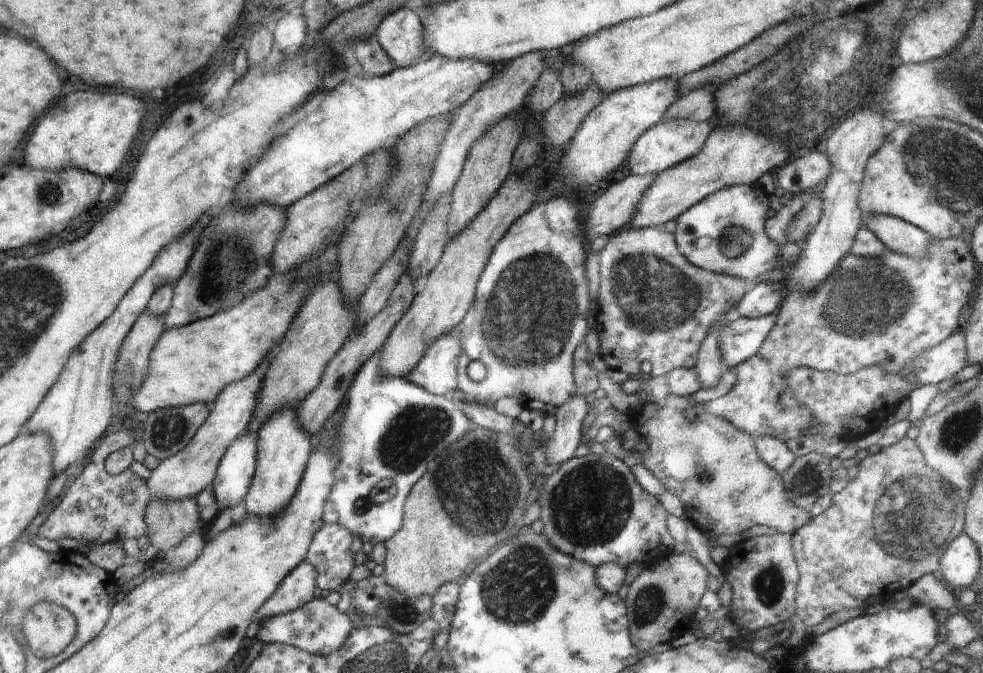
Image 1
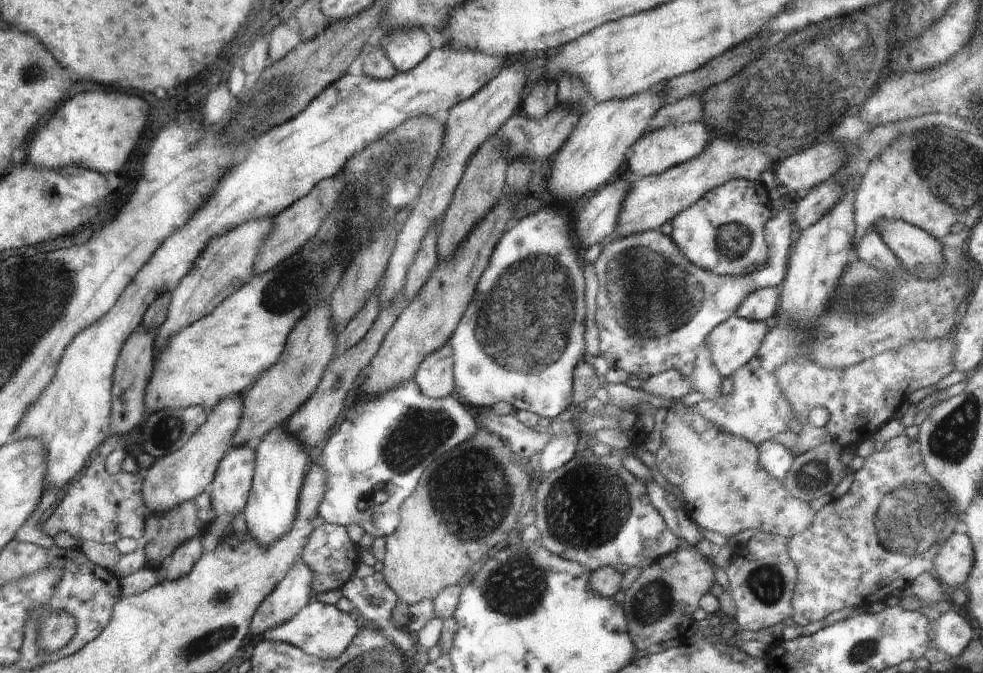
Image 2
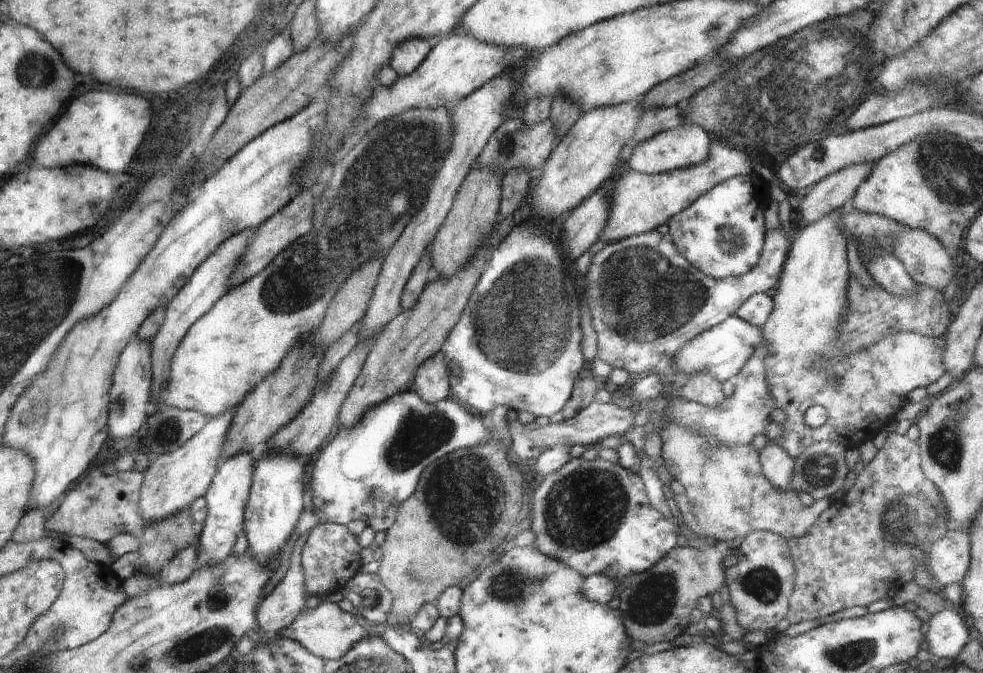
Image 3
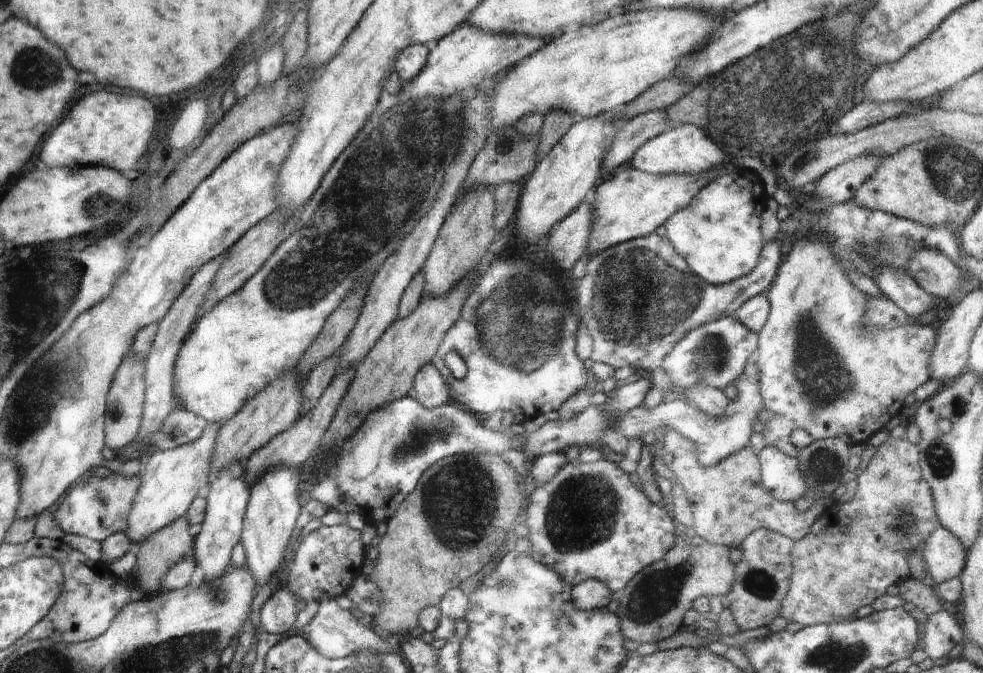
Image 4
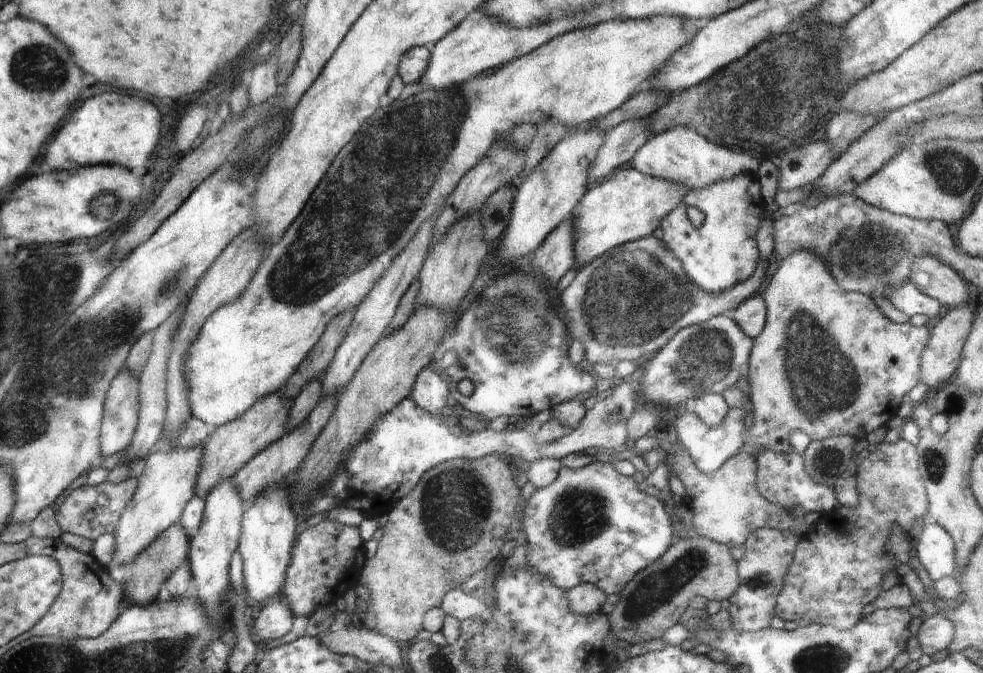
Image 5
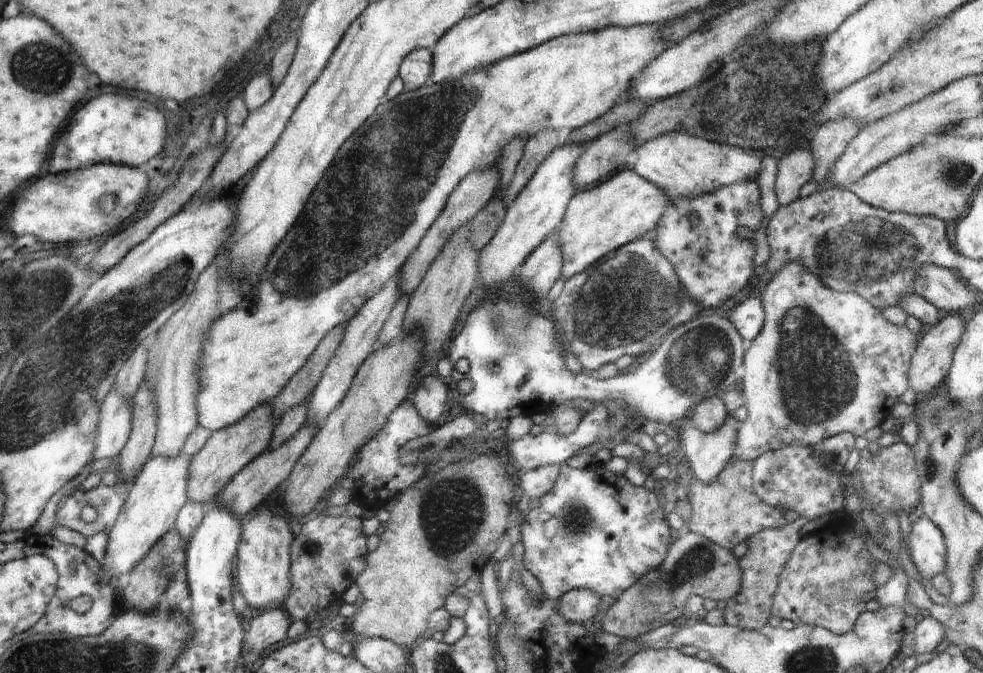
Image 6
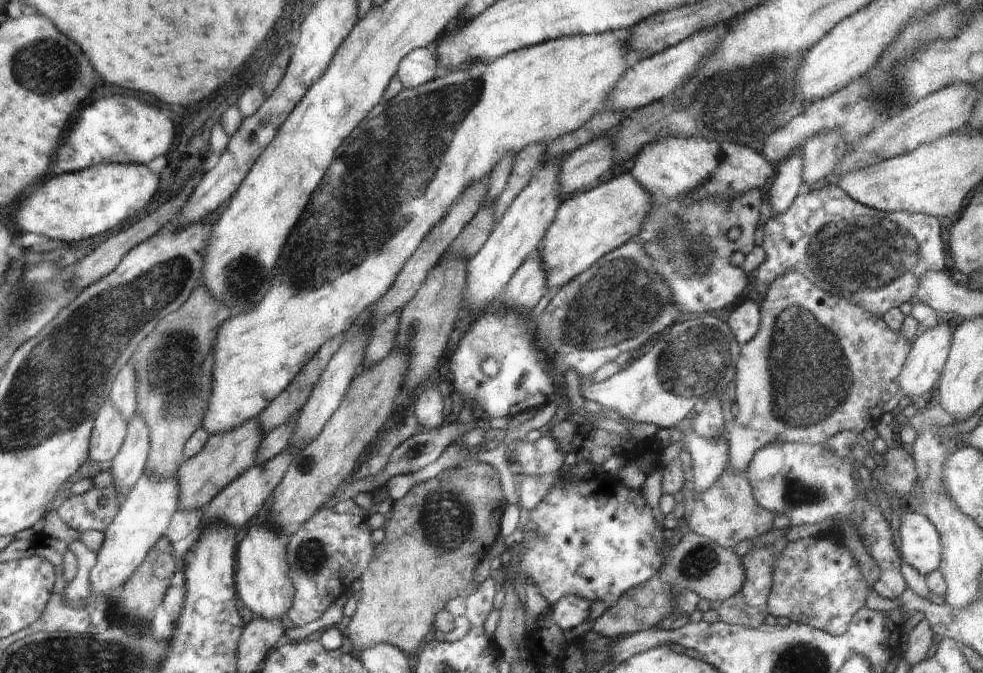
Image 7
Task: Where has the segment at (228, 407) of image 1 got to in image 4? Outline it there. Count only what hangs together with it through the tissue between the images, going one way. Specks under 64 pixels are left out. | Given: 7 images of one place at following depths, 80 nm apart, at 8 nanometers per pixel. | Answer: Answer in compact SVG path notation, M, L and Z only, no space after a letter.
M212 423L192 442L173 449L150 450L145 469L141 471L142 484L128 516L127 530L135 549L139 542L149 534L167 527L177 518L184 517L188 507L193 504L198 492L209 482L212 456L220 423Z

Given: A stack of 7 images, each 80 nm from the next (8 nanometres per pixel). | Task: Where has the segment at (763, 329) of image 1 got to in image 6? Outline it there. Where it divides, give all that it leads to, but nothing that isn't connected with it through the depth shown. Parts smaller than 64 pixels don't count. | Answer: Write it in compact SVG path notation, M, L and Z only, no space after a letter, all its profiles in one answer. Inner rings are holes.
M490 294L480 308L476 308L467 316L461 332L450 339L443 349L451 363L466 358L470 365L466 374L460 373L455 368L452 369L450 375L452 380L448 378L448 382L452 382L448 388L448 396L460 402L466 410L478 412L488 420L509 420L514 416L531 416L538 412L549 414L560 404L583 399L594 403L614 399L624 401L634 419L642 418L644 421L654 420L664 424L676 424L682 417L690 416L691 408L697 402L739 387L745 373L743 360L747 344L737 333L730 319L718 313L702 314L700 318L684 326L678 326L672 334L667 334L652 354L640 359L641 363L635 372L618 374L609 379L594 378L582 372L572 373L564 364L566 352L556 336L556 328L558 328L556 322L544 318L538 312L532 312L531 304L524 308L524 304L523 302L514 304L508 298L496 298L494 294ZM464 378L472 380L473 390L468 395L460 394L457 389L458 382Z

